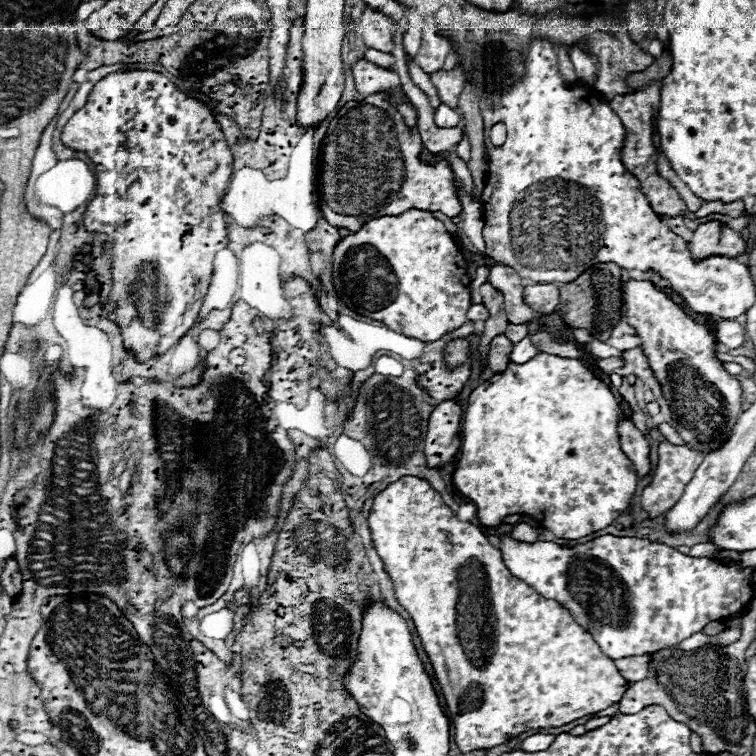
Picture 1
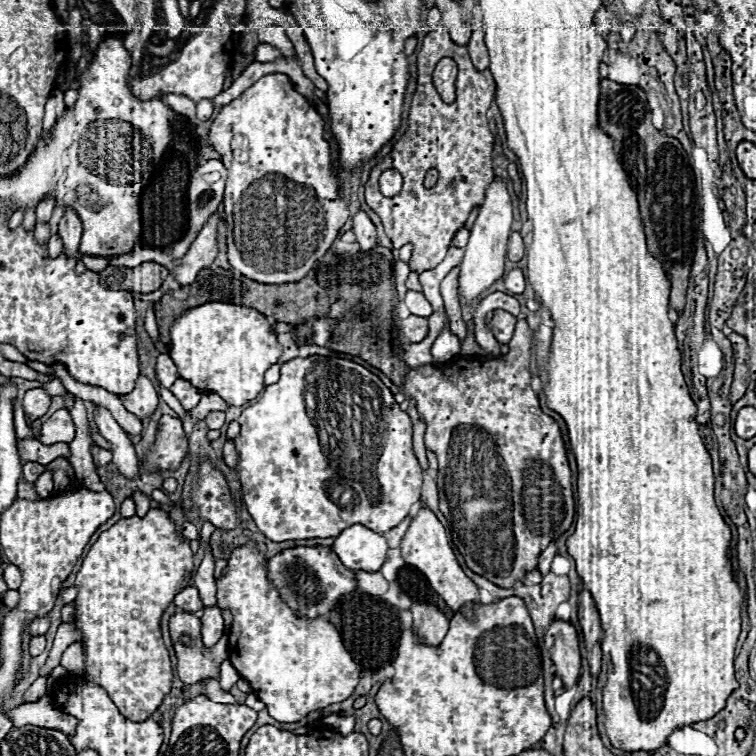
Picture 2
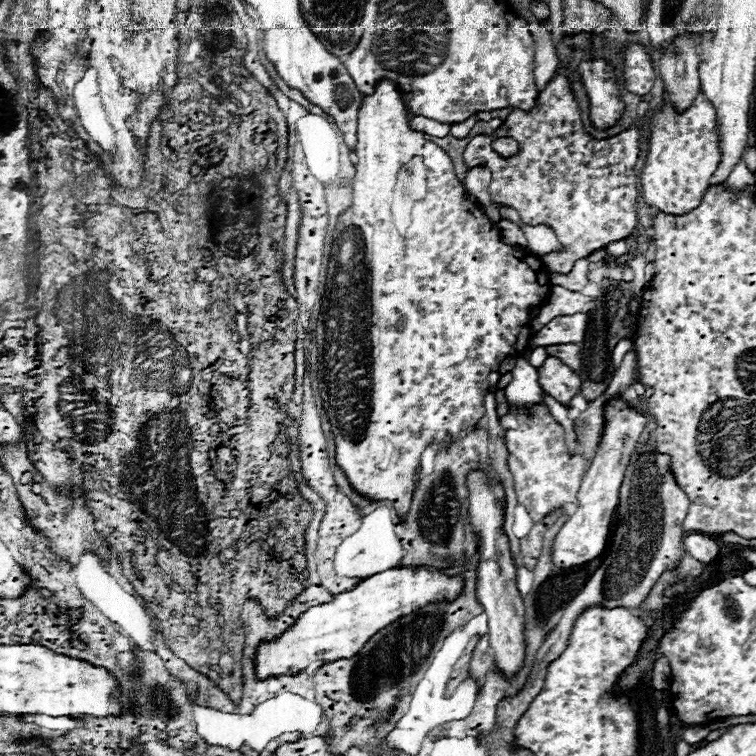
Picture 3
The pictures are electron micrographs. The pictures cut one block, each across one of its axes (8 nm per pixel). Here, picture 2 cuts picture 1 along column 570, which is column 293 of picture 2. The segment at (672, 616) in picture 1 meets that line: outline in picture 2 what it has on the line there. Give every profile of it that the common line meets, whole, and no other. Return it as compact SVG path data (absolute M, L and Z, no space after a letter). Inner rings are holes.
M296 546L278 552L268 560L268 578L280 598L302 618L328 618L338 600L358 590L356 574L344 568L340 558L328 546Z

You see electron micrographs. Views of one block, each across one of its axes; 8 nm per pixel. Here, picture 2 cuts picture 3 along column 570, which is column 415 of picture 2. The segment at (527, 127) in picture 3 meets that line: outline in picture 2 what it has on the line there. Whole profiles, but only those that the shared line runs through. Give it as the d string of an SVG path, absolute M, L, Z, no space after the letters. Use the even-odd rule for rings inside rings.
M438 26L422 42L418 52L418 84L408 114L408 130L394 150L372 170L366 182L366 202L382 218L384 232L392 240L394 248L412 244L414 252L410 268L424 272L440 264L454 234L464 226L472 206L482 204L484 192L494 178L492 168L492 144L494 136L488 126L486 112L494 100L496 82L490 70L476 70L468 48L452 42L448 32ZM442 58L454 58L458 64L456 100L446 104L432 84L432 72ZM438 168L440 176L436 186L424 188L426 170ZM384 170L400 170L404 178L402 192L394 198L386 198L378 190L378 178Z

